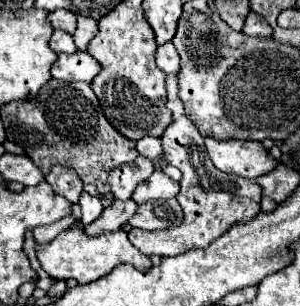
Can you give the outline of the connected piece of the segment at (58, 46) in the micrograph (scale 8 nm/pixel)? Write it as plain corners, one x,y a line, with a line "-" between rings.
56,29
52,33
50,47
52,47
54,53
74,53
76,51
76,45
72,41
72,35
66,33
66,31
60,31
60,29

